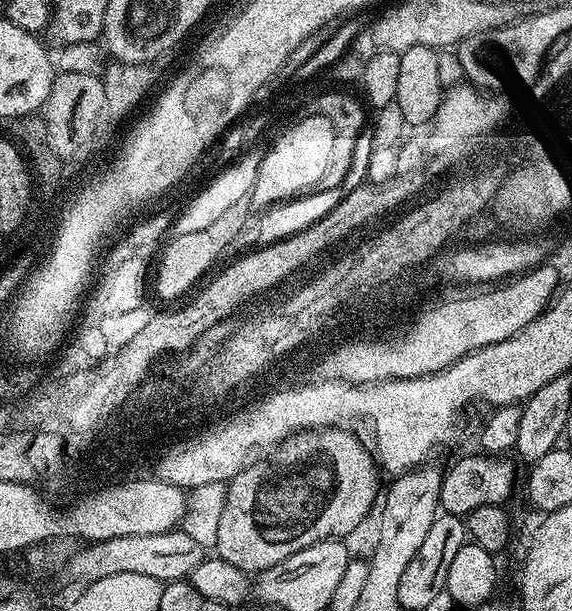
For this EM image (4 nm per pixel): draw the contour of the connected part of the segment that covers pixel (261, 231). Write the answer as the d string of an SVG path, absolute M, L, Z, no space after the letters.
M364 130L358 137L358 145L350 157L350 173L346 173L346 181L342 181L340 187L334 189L313 190L311 193L301 194L283 203L277 203L265 210L264 215L257 218L250 229L247 229L232 243L232 250L237 254L247 253L257 247L267 247L269 243L276 243L280 239L287 239L291 235L296 235L299 231L305 231L310 225L317 223L338 201L342 201L344 195L349 195L354 189L365 186L369 182L368 170L370 169L370 153L374 149L371 130Z

